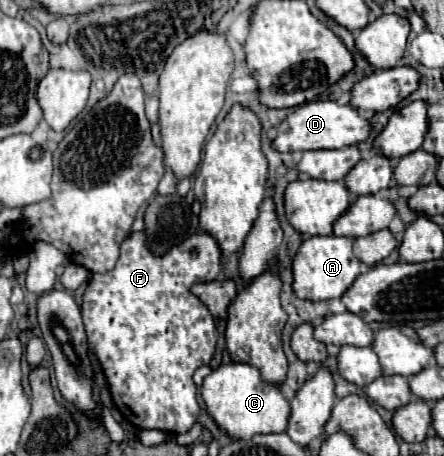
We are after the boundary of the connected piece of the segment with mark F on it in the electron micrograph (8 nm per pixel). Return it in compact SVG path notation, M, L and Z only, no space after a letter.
M144 232L132 234L120 246L120 258L116 268L106 274L94 274L88 282L82 316L84 328L88 334L88 344L98 356L114 404L122 410L122 416L142 428L158 428L164 432L188 432L200 414L200 406L196 402L196 384L192 374L196 368L206 366L216 350L216 324L208 308L188 292L188 288L196 282L210 282L220 274L220 248L216 240L202 232L194 234L184 244L172 248L172 252L162 258L152 256L148 248L144 248Z

